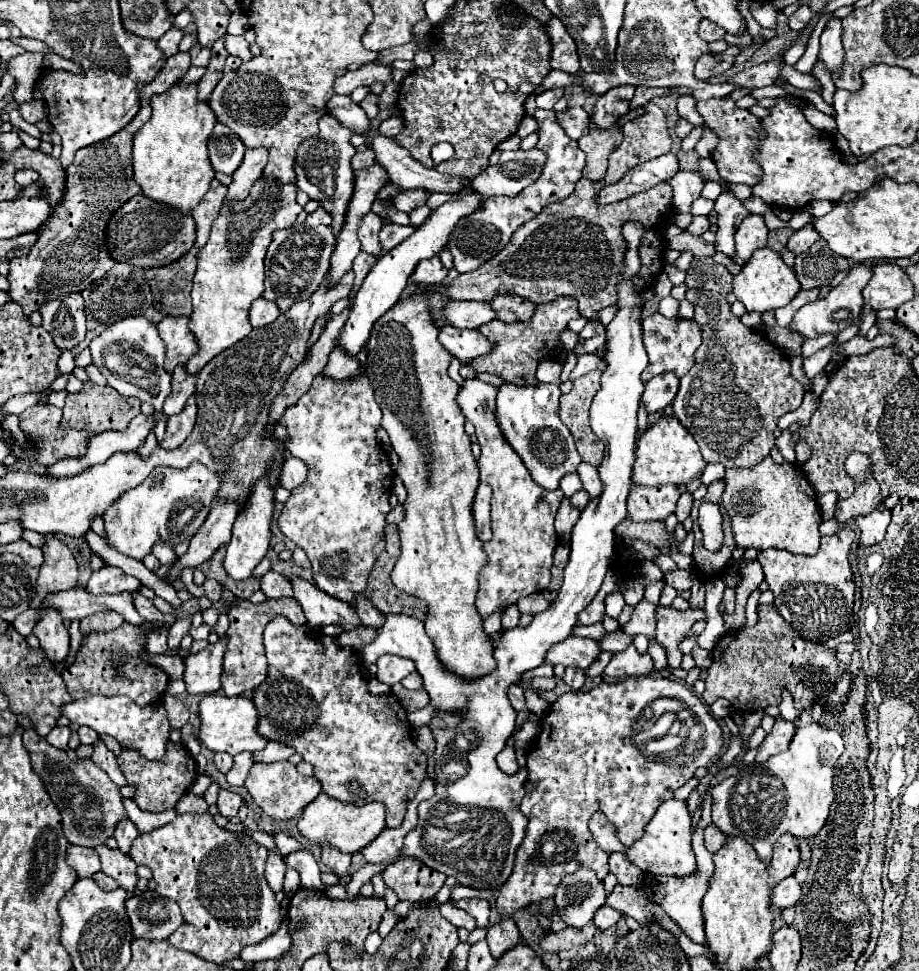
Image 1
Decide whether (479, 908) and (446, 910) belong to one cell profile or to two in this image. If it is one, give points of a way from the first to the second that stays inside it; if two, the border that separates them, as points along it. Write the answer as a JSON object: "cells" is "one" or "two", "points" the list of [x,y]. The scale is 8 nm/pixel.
{"cells":"two","points":[[453,902],[454,906],[457,906],[460,910],[466,911],[469,915],[472,915],[476,919],[476,927]]}

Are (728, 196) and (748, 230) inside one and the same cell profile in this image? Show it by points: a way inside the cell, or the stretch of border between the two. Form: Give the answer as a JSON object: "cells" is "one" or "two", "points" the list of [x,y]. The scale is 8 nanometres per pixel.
{"cells":"two","points":[[733,260],[734,256],[736,256],[735,233],[743,219],[750,214]]}

